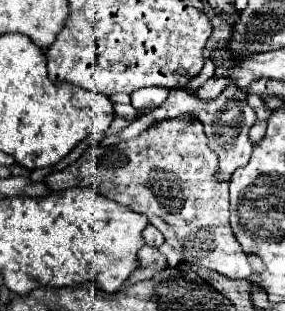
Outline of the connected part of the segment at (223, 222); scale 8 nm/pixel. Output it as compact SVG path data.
M179 116L155 122L137 138L113 146L91 146L73 164L51 172L43 182L51 190L89 186L133 212L149 218L169 246L205 252L211 270L239 280L251 276L251 266L229 226L229 180L215 178L217 154L207 146L203 122L195 116Z

